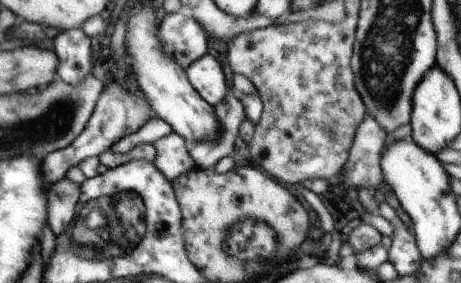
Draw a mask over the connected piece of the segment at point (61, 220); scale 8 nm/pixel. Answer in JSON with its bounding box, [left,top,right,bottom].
[52,177,80,236]

